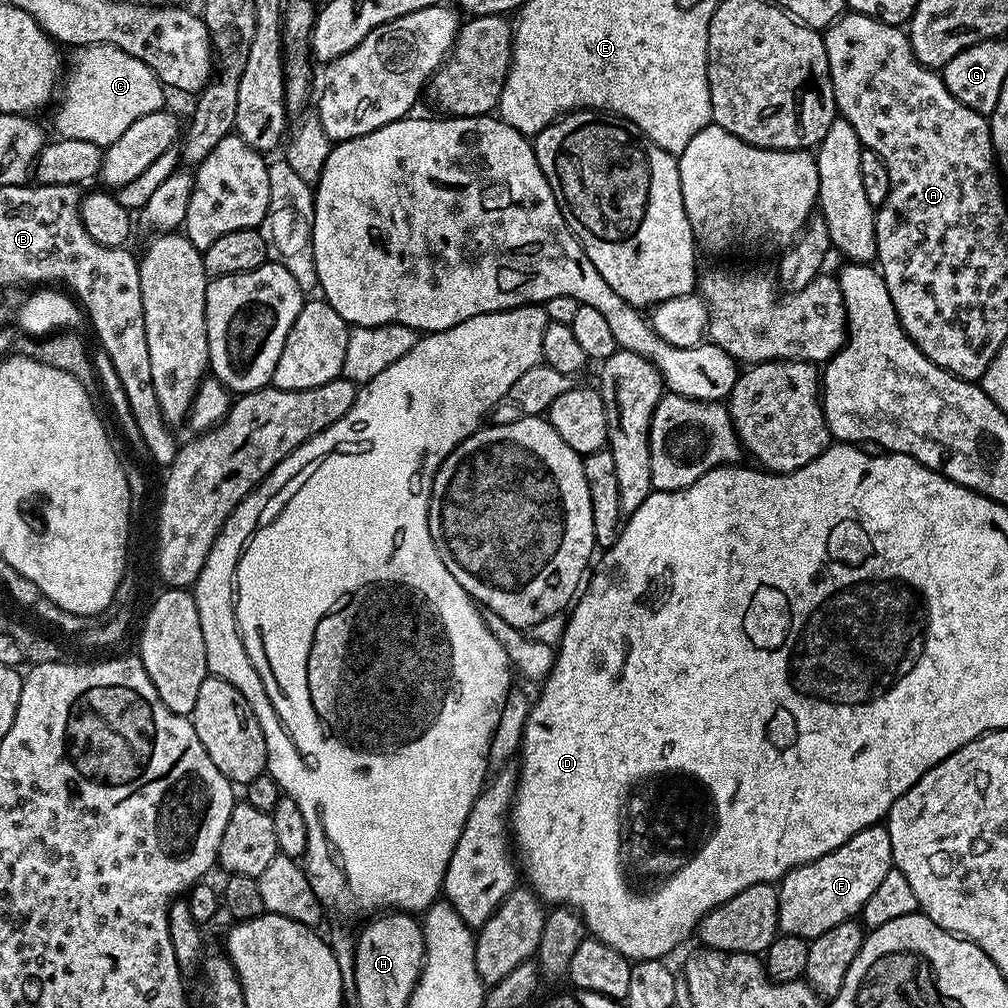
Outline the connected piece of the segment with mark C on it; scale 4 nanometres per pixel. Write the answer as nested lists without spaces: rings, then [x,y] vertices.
[[[86,44],[75,49],[72,65],[67,65],[59,93],[60,105],[56,108],[56,128],[66,140],[94,142],[100,149],[118,142],[122,133],[138,118],[161,111],[165,107],[166,89],[146,66],[126,50],[109,44]]]

